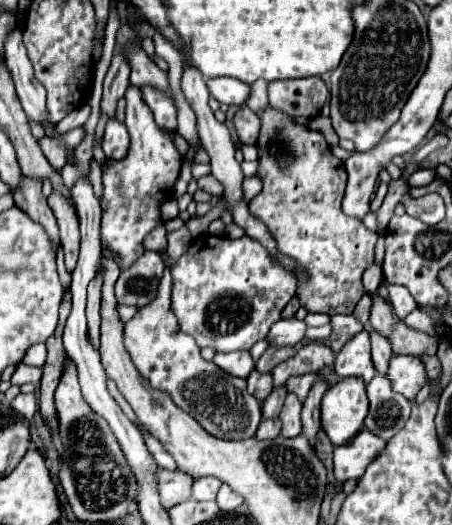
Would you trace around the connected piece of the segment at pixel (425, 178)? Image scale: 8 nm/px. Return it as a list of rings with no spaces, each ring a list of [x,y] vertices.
[[[415,170],[415,172],[407,178],[409,186],[427,186],[427,184],[433,182],[433,180],[435,180],[435,170]]]

